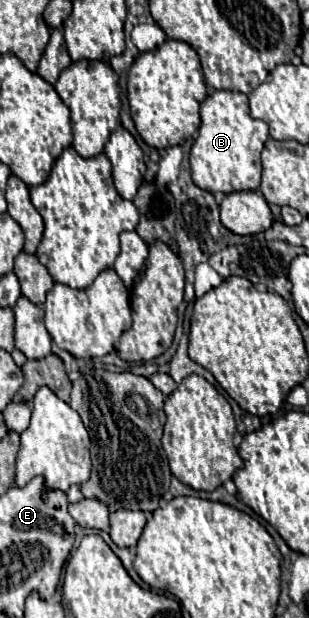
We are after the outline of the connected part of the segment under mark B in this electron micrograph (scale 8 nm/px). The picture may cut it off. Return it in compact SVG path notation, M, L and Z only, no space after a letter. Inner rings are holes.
M216 90L200 106L200 136L190 152L192 180L206 192L252 192L260 188L260 152L268 138L268 126L250 116L248 96L240 92Z

